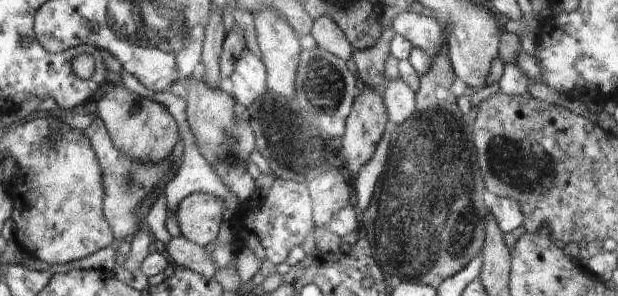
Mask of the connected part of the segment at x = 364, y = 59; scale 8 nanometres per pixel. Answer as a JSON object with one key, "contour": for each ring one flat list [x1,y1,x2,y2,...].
{"contour":[[382,26,380,37,371,48,354,51,351,59,356,64,358,77,362,79,367,87,378,90,378,87,384,82,385,64,390,53,390,42,396,32,393,28,386,29]]}

